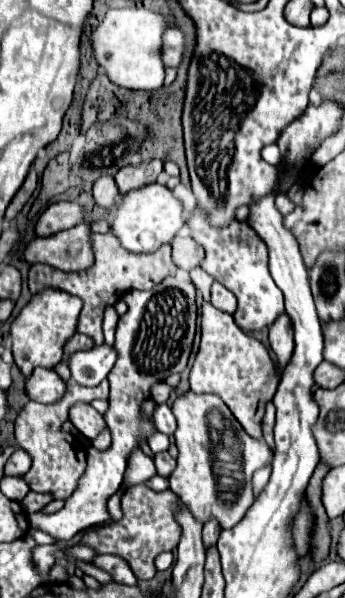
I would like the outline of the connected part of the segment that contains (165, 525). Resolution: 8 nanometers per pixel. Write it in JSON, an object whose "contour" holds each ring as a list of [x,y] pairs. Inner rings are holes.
{"contour":[[[140,484],[136,488],[128,488],[128,492],[122,494],[122,510],[124,518],[120,522],[110,522],[98,528],[92,528],[84,534],[82,542],[96,548],[98,554],[118,554],[124,556],[124,560],[130,564],[132,572],[138,578],[150,580],[156,574],[154,558],[164,552],[178,546],[182,528],[176,522],[176,510],[180,508],[180,498],[172,490],[154,492],[146,484]]]}

